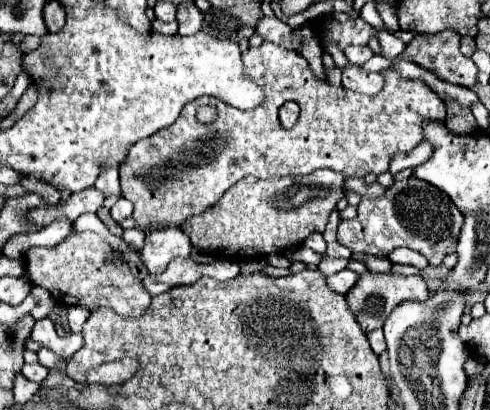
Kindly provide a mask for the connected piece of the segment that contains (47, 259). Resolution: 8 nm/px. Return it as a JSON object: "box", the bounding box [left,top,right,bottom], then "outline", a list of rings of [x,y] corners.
{"box":[26,232,150,317],"outline":[[[72,232],[54,248],[30,248],[26,270],[32,284],[52,292],[58,304],[79,305],[95,311],[102,306],[120,315],[138,317],[150,306],[150,296],[142,282],[130,272],[126,262],[112,258],[112,246],[94,232]]]}

